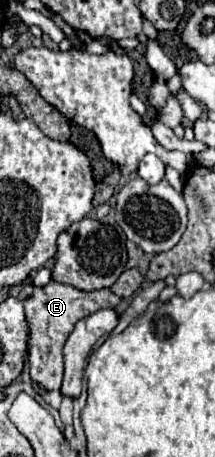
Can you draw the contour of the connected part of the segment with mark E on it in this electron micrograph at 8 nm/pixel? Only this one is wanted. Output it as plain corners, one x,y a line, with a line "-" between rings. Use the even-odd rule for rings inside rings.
48,283
44,287
24,285
18,299
24,303
26,319
30,325
30,345
32,345
32,367
30,377
34,383
44,387
46,391
58,391
62,383
64,363
62,363
62,347
72,333
78,319
88,317
100,309
114,309
120,303
120,297
114,295
110,289
98,289
98,291
80,291
72,285
64,283

